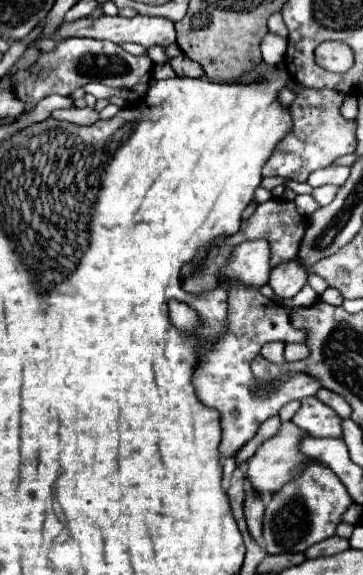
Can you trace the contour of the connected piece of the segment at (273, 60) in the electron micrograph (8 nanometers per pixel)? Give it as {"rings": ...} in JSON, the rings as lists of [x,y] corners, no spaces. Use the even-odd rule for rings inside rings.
{"rings":[[[267,32],[263,42],[261,42],[261,52],[263,52],[263,62],[269,64],[269,66],[277,66],[283,62],[283,56],[285,56],[285,50],[287,50],[287,38],[279,36],[279,34],[273,34],[273,32]]]}

